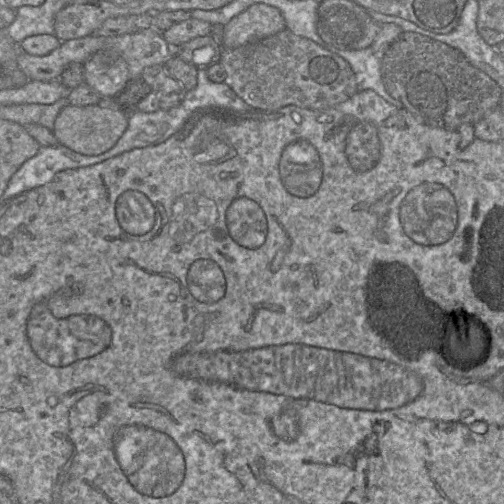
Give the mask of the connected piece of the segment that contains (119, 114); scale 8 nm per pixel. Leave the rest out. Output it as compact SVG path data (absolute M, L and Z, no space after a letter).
M105 100L98 104L74 106L69 104L57 116L53 133L62 146L84 155L99 155L110 150L123 135L128 127L128 114L117 106L106 105Z

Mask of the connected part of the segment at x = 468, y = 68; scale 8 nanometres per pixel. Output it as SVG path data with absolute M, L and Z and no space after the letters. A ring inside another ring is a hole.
M403 32L399 38L394 41L387 50L382 54L381 58L381 77L385 89L388 93L396 100L400 101L404 108L412 114L418 122L428 126L430 128L443 128L447 130L458 130L458 128L464 124L476 124L479 122L486 114L488 114L492 109L499 107L499 102L501 98L502 89L498 84L491 79L486 73L480 69L472 66L466 57L458 49L453 48L443 42L435 40L433 38L421 35L415 32Z

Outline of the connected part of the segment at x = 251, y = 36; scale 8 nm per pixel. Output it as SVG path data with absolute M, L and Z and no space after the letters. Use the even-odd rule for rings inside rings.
M264 3L249 6L224 26L222 47L238 48L286 29L279 9Z

